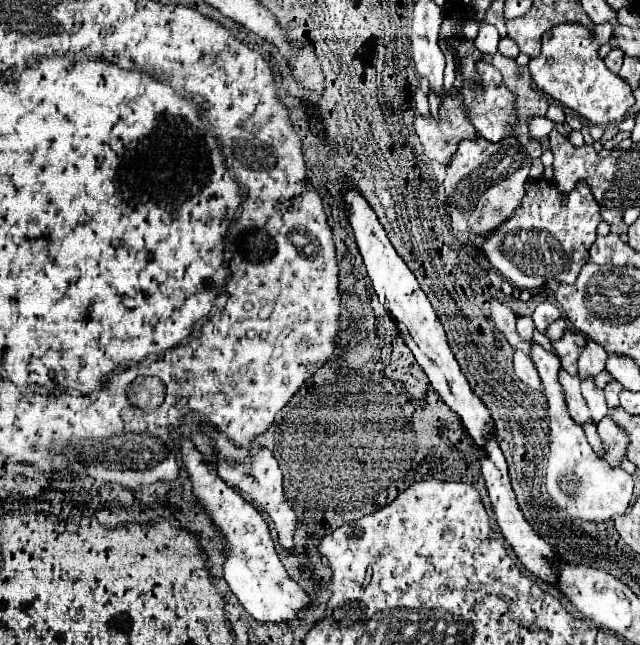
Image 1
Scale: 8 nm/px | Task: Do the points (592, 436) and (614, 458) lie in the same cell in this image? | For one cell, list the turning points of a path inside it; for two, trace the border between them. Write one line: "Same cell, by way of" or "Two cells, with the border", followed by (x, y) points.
Two cells, with the border (597, 424), (598, 434), (600, 435), (603, 445), (606, 449), (606, 453), (604, 454), (602, 459)

